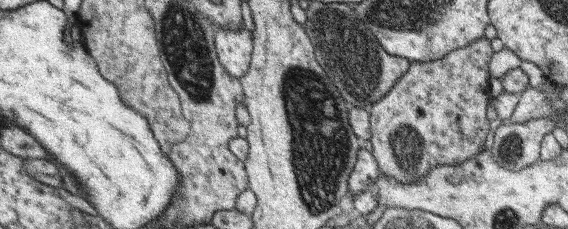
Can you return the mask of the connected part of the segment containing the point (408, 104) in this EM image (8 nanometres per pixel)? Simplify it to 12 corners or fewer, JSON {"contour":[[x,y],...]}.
{"contour":[[489,40],[410,62],[368,110],[379,175],[481,151]]}

